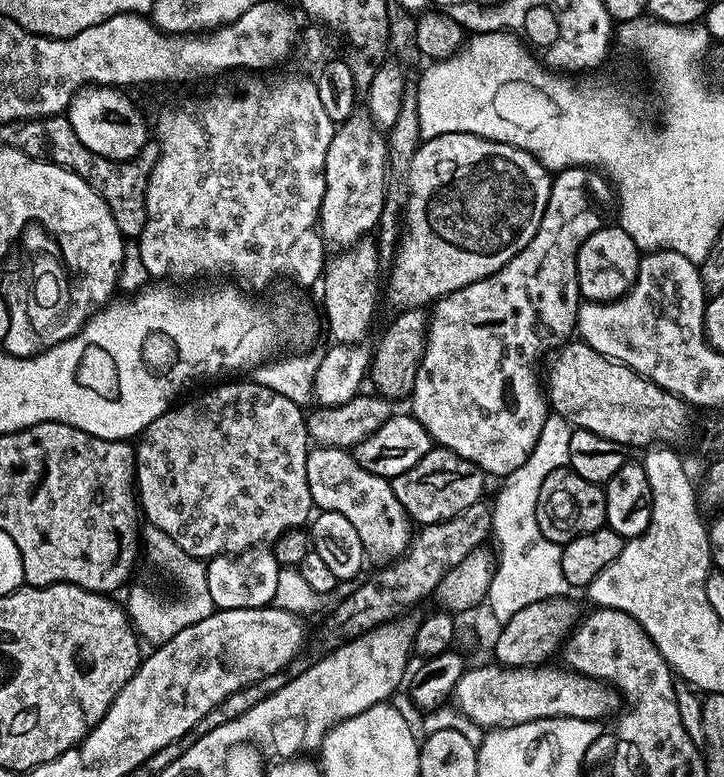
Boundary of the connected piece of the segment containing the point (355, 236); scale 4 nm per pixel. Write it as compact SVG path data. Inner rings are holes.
M357 111L337 127L330 150L326 150L326 190L320 207L318 231L329 245L340 244L336 246L351 248L359 240L365 239L372 227L375 229L381 223L385 215L384 168L385 133L376 127L367 111Z

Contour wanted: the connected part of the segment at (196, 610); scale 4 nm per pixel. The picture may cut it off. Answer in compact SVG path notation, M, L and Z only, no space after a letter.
M148 526L142 532L142 548L145 553L148 551L148 560L158 575L164 576L169 572L176 579L176 600L168 600L168 588L164 584L158 585L156 592L144 584L134 585L135 583L127 589L126 611L139 639L144 642L149 640L149 645L159 646L170 642L170 638L174 638L178 630L186 630L186 626L206 618L214 611L214 605L208 593L205 565L195 556L186 555L176 545L174 538L162 534L162 530Z

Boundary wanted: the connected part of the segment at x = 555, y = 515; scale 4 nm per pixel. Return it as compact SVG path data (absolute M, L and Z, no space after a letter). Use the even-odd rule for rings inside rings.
M562 467L547 474L545 482L538 493L537 518L539 529L550 541L566 545L582 534L605 527L606 498L604 489L594 482L586 482L569 467Z

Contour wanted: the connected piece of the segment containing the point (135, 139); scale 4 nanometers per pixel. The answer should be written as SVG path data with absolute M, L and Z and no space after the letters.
M85 86L76 93L76 96L68 103L66 115L70 126L74 126L74 134L94 154L111 160L133 160L142 150L142 146L149 143L150 124L144 121L144 116L132 105L128 96L123 96L121 89L116 86Z

